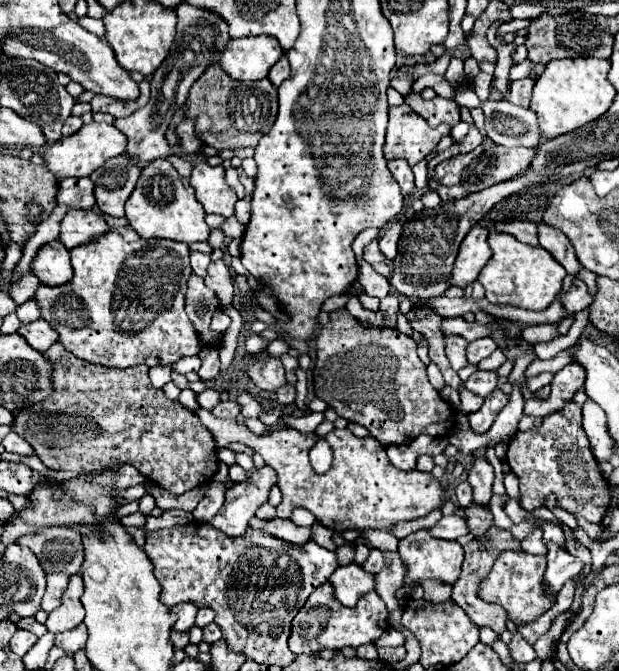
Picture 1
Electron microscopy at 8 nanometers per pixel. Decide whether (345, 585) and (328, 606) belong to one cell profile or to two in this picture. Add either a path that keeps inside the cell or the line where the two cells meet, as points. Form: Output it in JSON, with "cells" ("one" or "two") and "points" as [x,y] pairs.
{"cells":"two","points":[[328,581],[333,585],[334,595],[337,597],[337,600],[346,607],[355,607],[366,593],[375,591]]}

